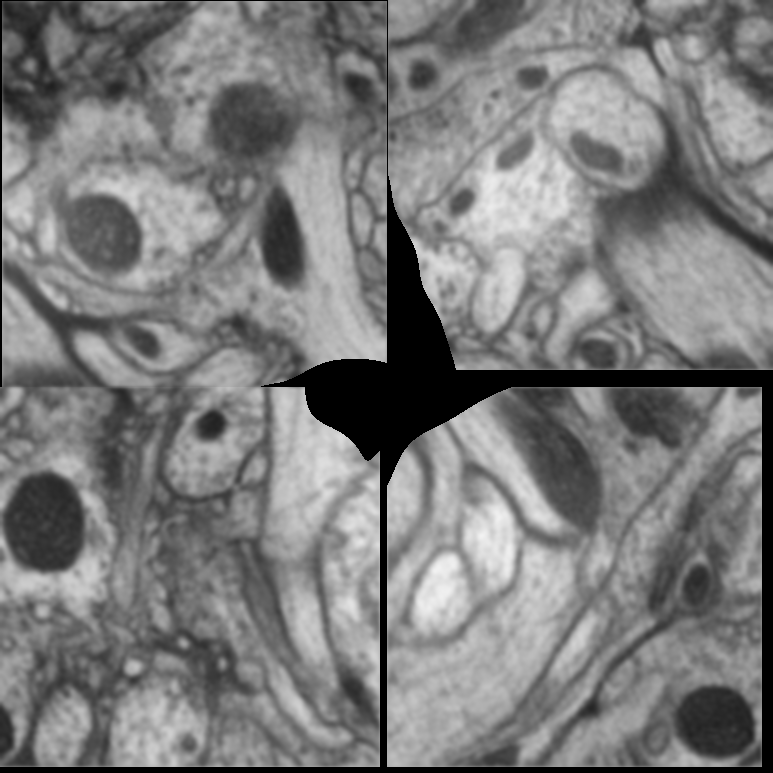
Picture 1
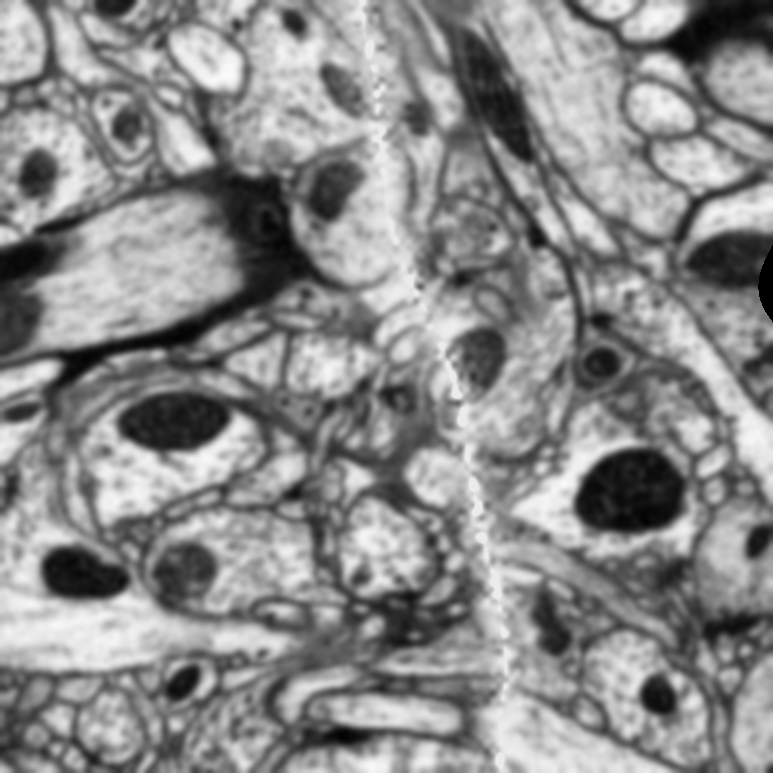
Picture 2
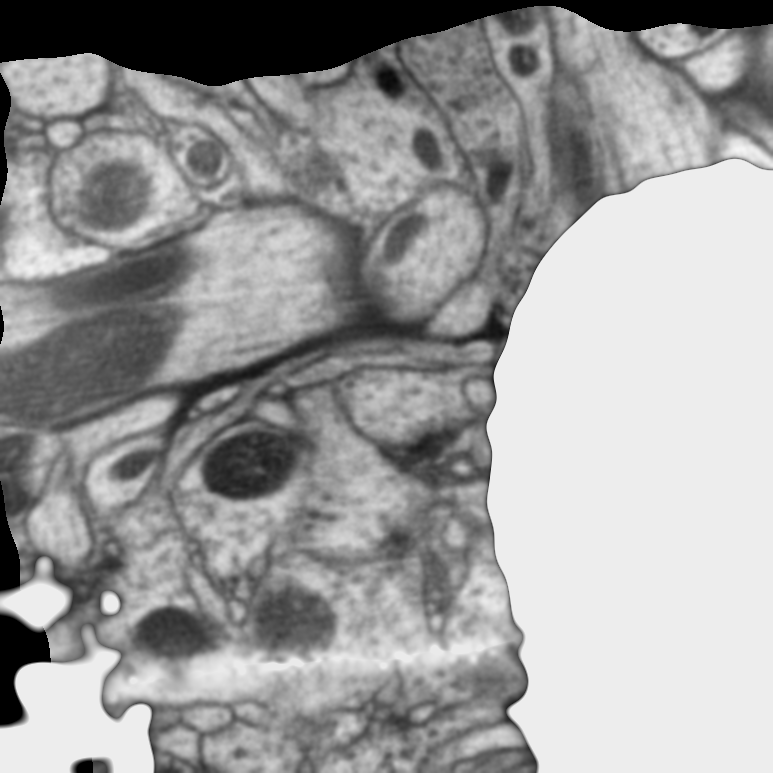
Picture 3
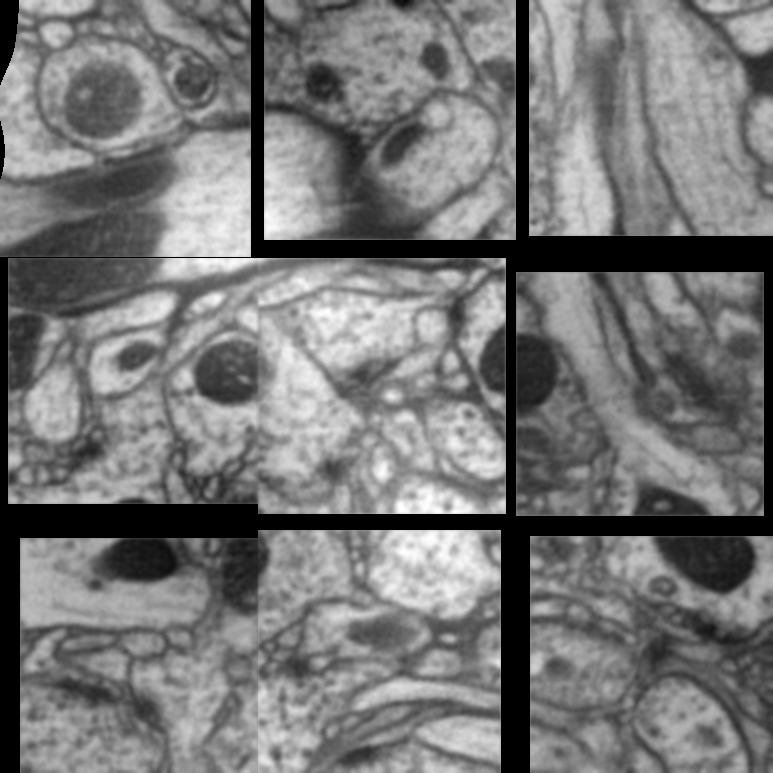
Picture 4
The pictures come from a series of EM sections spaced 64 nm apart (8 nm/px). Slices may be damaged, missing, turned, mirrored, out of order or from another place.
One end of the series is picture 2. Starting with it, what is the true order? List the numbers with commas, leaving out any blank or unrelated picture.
2, 1, 3, 4

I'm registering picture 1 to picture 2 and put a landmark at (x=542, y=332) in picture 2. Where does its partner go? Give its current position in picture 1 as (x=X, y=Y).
(x=672, y=663)

